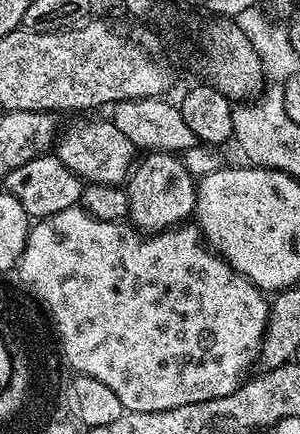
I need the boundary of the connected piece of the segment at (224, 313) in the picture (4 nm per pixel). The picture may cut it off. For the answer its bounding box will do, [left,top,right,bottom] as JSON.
[16,205,270,412]

